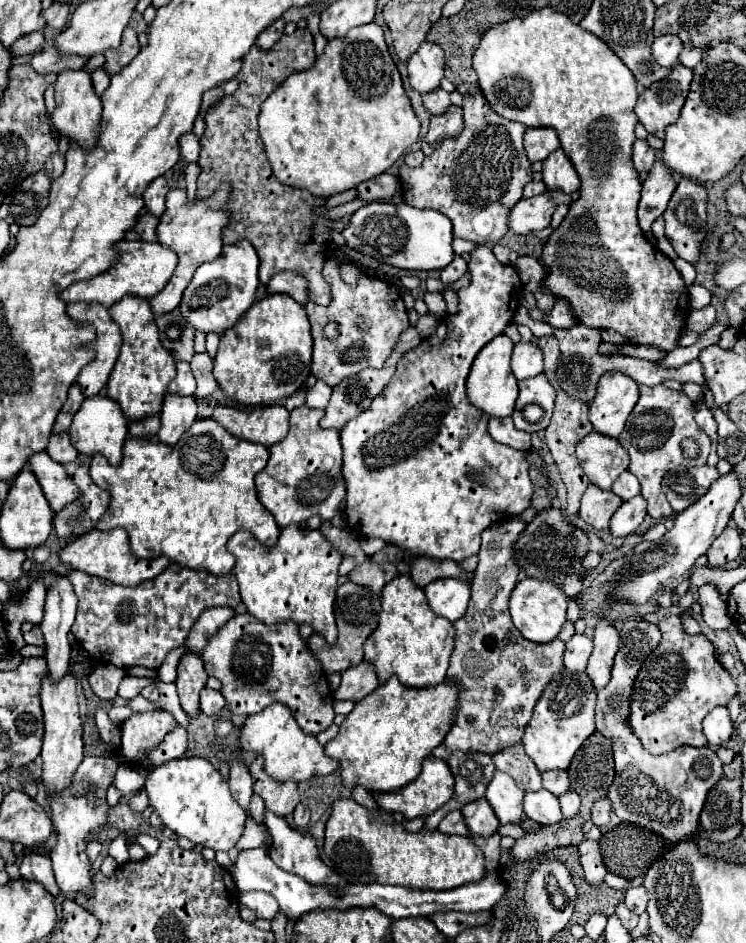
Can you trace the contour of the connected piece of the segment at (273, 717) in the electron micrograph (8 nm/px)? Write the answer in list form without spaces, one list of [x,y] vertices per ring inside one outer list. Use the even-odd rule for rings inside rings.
[[[279,703],[269,705],[265,711],[247,717],[245,725],[239,731],[239,751],[261,755],[265,759],[265,771],[267,771],[267,775],[273,777],[273,779],[277,779],[279,783],[285,783],[285,781],[297,781],[297,783],[301,783],[301,781],[309,781],[315,775],[329,775],[329,773],[333,773],[337,769],[337,761],[329,759],[323,753],[323,745],[317,741],[317,737],[315,735],[305,735],[297,727],[297,721],[293,719],[291,711],[285,705],[279,705]]]

